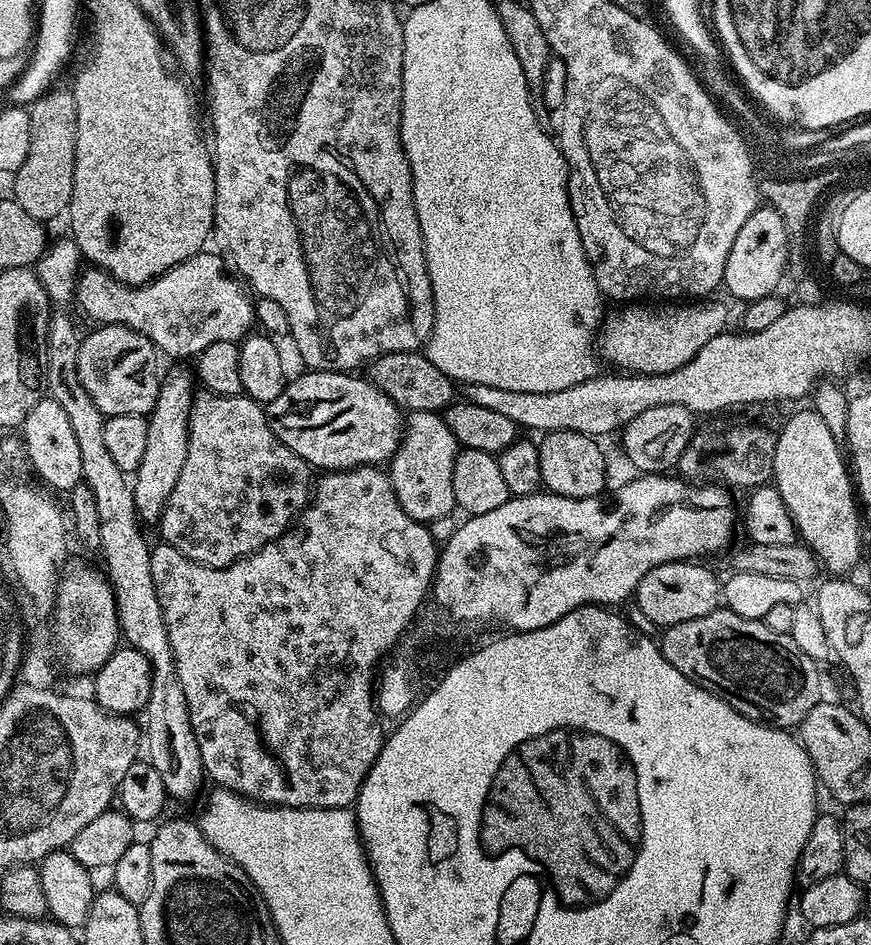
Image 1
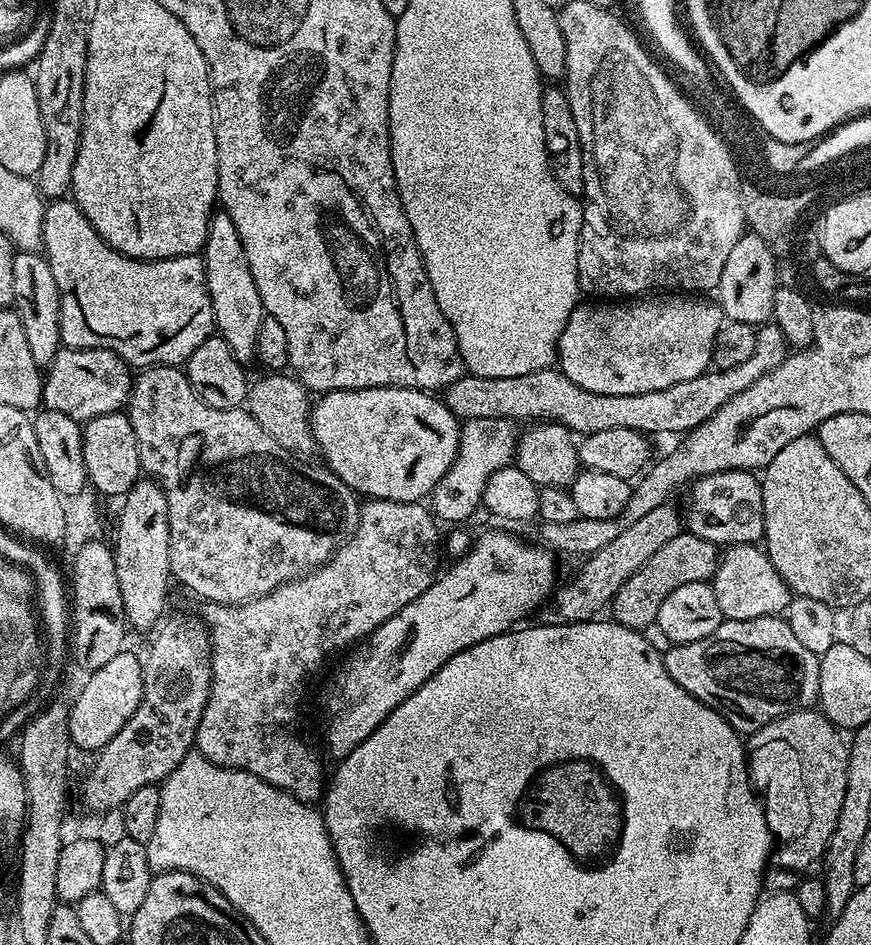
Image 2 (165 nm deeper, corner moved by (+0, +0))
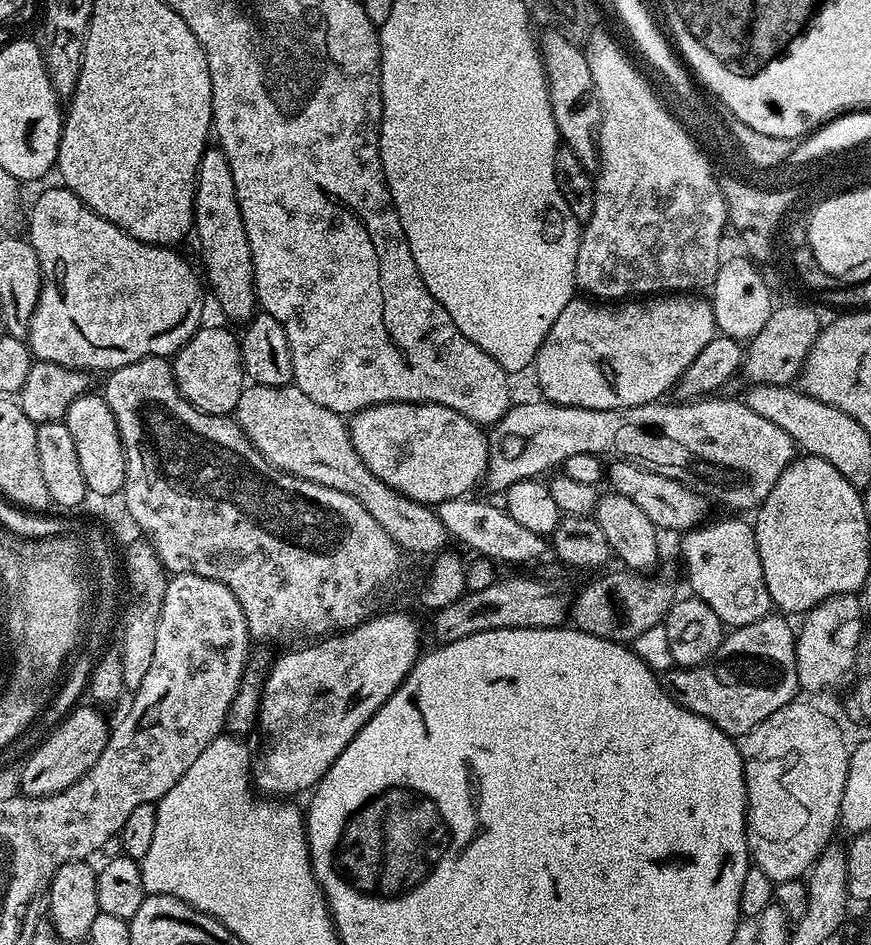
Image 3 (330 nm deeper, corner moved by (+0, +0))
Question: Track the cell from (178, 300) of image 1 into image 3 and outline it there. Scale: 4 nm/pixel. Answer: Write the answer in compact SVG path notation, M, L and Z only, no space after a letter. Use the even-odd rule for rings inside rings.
M63 186L48 188L33 202L32 213L28 216L26 239L34 246L34 254L38 254L40 267L40 301L30 318L26 341L36 360L54 362L58 366L74 368L85 374L91 372L107 374L115 368L130 366L147 356L171 358L202 327L203 320L200 319L204 316L204 292L200 289L200 280L196 277L195 270L178 253L172 252L176 250L159 244L143 244L141 240L136 240L118 226L114 226L114 222L102 218L93 208L86 206L86 202L82 202L82 198L75 196L69 188Z

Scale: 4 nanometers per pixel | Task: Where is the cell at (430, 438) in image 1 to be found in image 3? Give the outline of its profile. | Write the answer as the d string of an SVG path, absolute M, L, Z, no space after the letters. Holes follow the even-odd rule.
M536 398L533 404L513 403L500 423L491 429L486 484L493 492L507 490L514 486L514 482L543 477L547 468L555 464L556 467L563 466L566 458L585 452L612 460L629 460L654 474L674 478L703 496L705 501L712 503L713 500L728 508L755 510L768 497L770 490L774 490L778 478L782 478L798 449L786 430L778 430L774 422L766 422L766 418L754 414L754 410L744 405L743 399L716 399L720 398L701 398L672 404L653 402L610 410L571 408L565 404L550 404L543 398Z

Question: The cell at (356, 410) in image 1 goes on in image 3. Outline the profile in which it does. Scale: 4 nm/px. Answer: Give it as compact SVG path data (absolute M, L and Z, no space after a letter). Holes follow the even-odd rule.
M386 403L379 404L376 407L367 408L364 412L355 413L350 420L349 428L351 430L351 440L354 442L355 449L358 450L359 456L371 473L380 481L386 482L391 488L398 489L404 496L420 504L435 506L443 501L450 501L455 497L465 496L471 493L471 489L480 481L485 479L488 471L488 457L490 455L490 444L487 440L485 431L481 425L476 424L473 420L466 418L465 415L458 414L457 411L450 410L446 406L438 406L436 403L414 404L414 403Z

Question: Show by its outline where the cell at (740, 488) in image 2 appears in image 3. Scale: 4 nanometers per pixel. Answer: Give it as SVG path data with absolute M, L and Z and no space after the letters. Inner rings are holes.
M612 460L606 468L606 484L608 488L617 492L619 496L630 498L634 506L639 506L642 514L654 522L657 530L669 528L675 534L687 531L689 528L697 527L705 519L704 507L706 501L694 490L690 490L682 482L674 478L666 478L662 474L654 474L650 470L640 468L629 460Z

